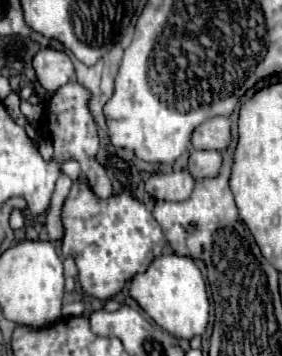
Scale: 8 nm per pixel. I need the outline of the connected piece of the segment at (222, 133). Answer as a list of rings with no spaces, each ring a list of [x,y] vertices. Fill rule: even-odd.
[[[215,116],[203,122],[193,132],[195,150],[225,150],[231,144],[231,120],[225,116]]]

